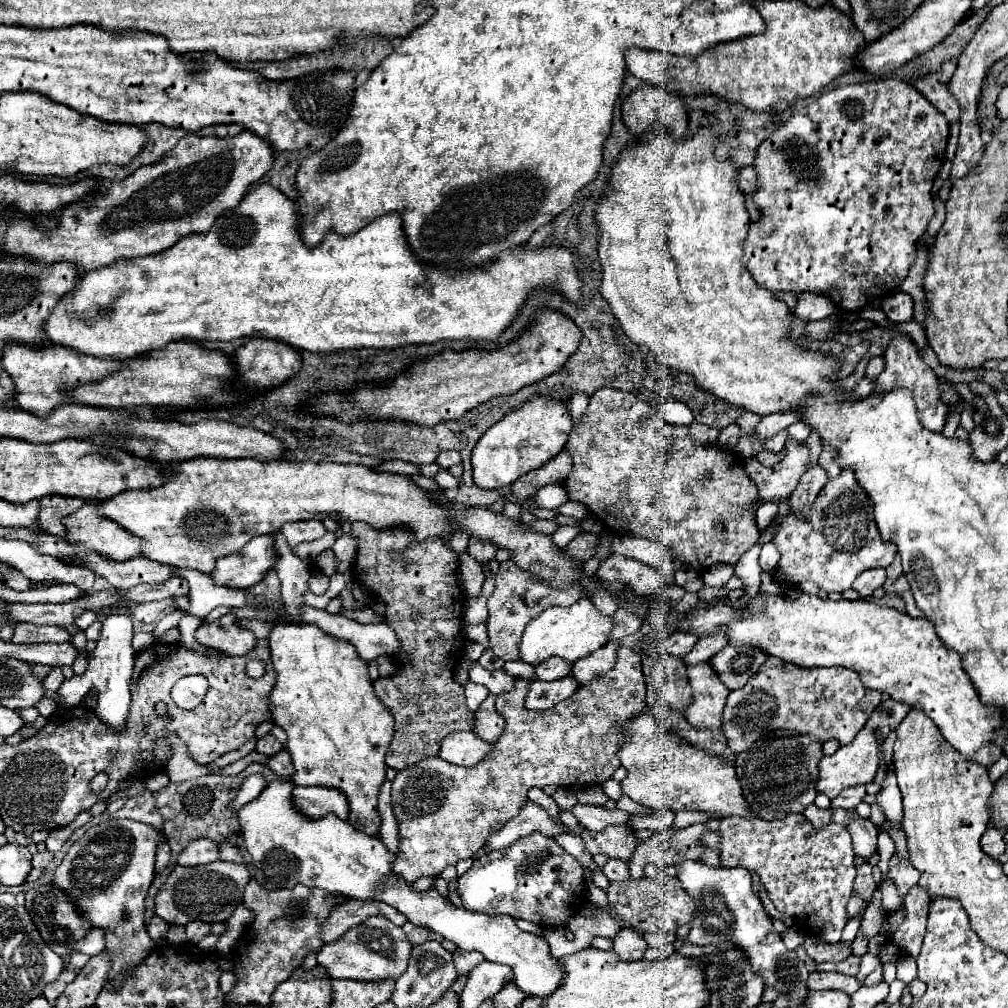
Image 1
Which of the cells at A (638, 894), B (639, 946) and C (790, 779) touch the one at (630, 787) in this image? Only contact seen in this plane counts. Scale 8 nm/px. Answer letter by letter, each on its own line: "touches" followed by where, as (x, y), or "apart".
A: apart
B: apart
C: touches (741, 791)

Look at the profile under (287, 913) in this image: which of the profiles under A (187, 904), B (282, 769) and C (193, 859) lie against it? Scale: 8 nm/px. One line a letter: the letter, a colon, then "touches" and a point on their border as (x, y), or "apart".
A: touches (244, 889)
B: apart
C: apart

